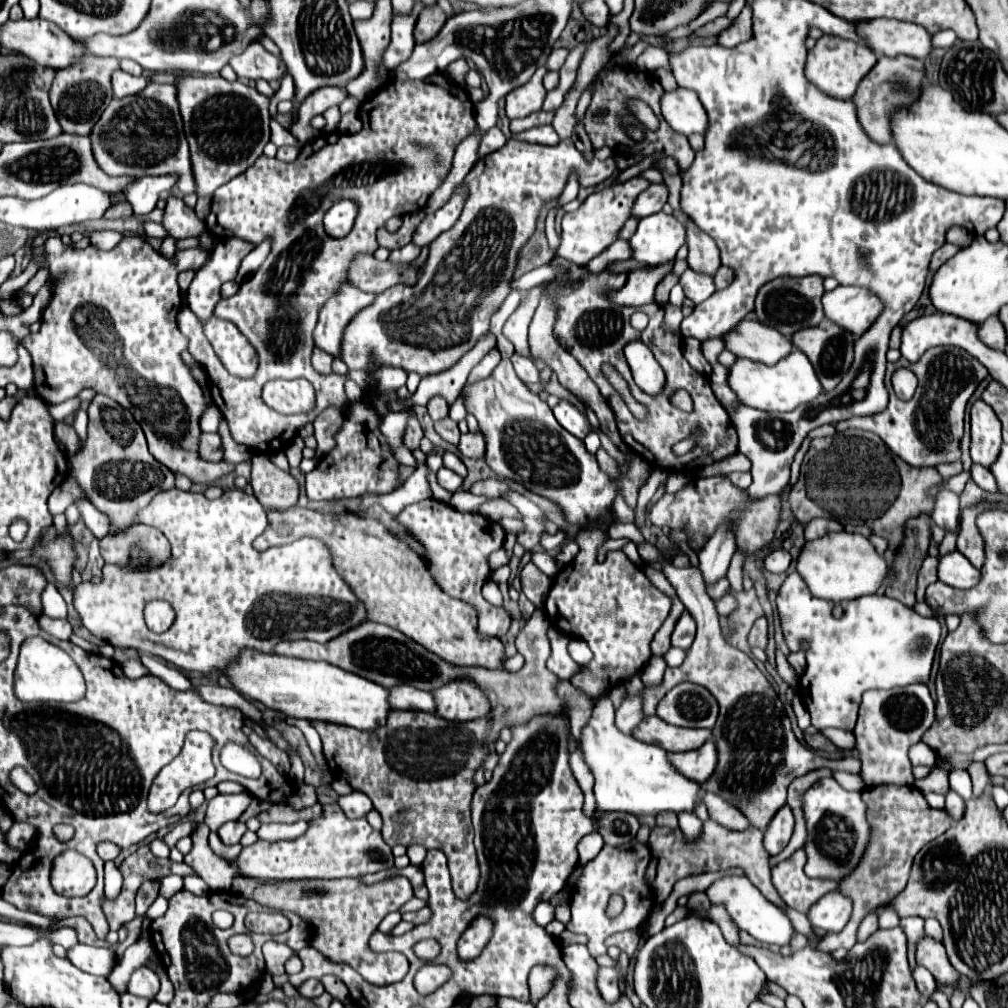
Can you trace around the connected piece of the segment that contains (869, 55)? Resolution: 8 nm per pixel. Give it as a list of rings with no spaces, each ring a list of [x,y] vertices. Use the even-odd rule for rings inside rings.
[[[822,36],[814,44],[814,48],[808,50],[804,74],[808,82],[812,82],[824,94],[838,98],[838,100],[852,100],[858,88],[858,82],[872,70],[874,64],[876,64],[876,54],[870,48],[842,40],[838,36]]]

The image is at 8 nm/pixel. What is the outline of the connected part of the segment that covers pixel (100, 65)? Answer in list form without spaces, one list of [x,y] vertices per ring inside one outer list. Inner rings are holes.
[[[86,56],[84,62],[78,66],[68,66],[56,72],[54,84],[50,88],[50,102],[54,106],[54,114],[66,134],[78,134],[88,136],[98,118],[102,116],[102,110],[112,100],[112,88],[110,88],[110,76],[118,68],[116,58],[98,58],[98,56]]]

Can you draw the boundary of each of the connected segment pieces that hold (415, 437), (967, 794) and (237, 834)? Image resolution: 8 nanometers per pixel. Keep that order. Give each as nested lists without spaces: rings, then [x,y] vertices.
[[[410,418],[410,420],[408,420],[406,434],[404,434],[404,444],[406,444],[410,450],[414,450],[414,448],[418,448],[420,438],[422,438],[422,428],[420,428],[420,424],[418,424],[416,418]]]
[[[952,770],[950,772],[950,790],[954,790],[964,800],[972,798],[972,782],[966,770]]]
[[[226,822],[220,830],[218,830],[218,836],[220,836],[220,840],[224,840],[224,842],[228,842],[228,840],[236,840],[236,844],[240,842],[240,838],[244,836],[244,832],[246,832],[246,824],[242,824],[242,822]]]

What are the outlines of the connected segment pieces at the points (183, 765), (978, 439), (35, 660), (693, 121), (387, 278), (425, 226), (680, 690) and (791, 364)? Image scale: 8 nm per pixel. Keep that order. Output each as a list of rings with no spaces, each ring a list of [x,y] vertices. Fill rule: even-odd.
[[[190,732],[186,738],[186,744],[182,748],[182,754],[170,762],[170,766],[162,768],[156,776],[152,788],[150,788],[150,810],[163,812],[176,803],[176,799],[190,786],[198,786],[214,776],[214,764],[210,760],[212,752],[212,738],[206,732]]]
[[[984,400],[974,402],[974,406],[970,410],[970,417],[972,462],[988,468],[994,464],[994,458],[998,458],[998,454],[1000,454],[1000,446],[1002,446],[1000,420]]]
[[[36,636],[26,639],[21,645],[14,672],[14,692],[22,702],[74,702],[84,696],[86,686],[76,662],[58,646]]]
[[[686,88],[664,94],[662,116],[674,132],[680,132],[684,136],[706,134],[708,130],[708,116],[704,106],[700,104],[698,96]]]
[[[358,256],[352,262],[350,284],[364,292],[384,292],[396,284],[414,284],[416,274],[422,266],[418,264],[398,264],[392,260],[378,262],[374,256]]]
[[[462,182],[454,188],[450,200],[440,210],[436,210],[424,218],[424,222],[416,228],[412,242],[418,244],[420,248],[432,244],[432,240],[436,240],[444,230],[448,230],[460,218],[466,198],[468,198],[468,186]]]
[[[680,682],[660,700],[656,714],[674,726],[712,728],[718,718],[718,702],[704,686]]]
[[[792,350],[790,356],[786,356],[774,366],[738,358],[736,364],[730,368],[728,384],[738,394],[742,404],[764,410],[764,412],[792,412],[800,404],[806,404],[824,392],[810,360],[800,350]]]

